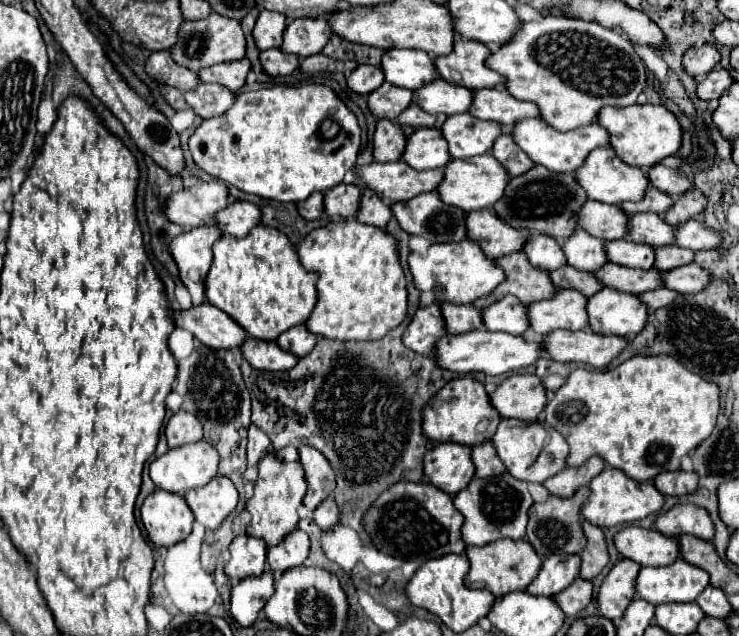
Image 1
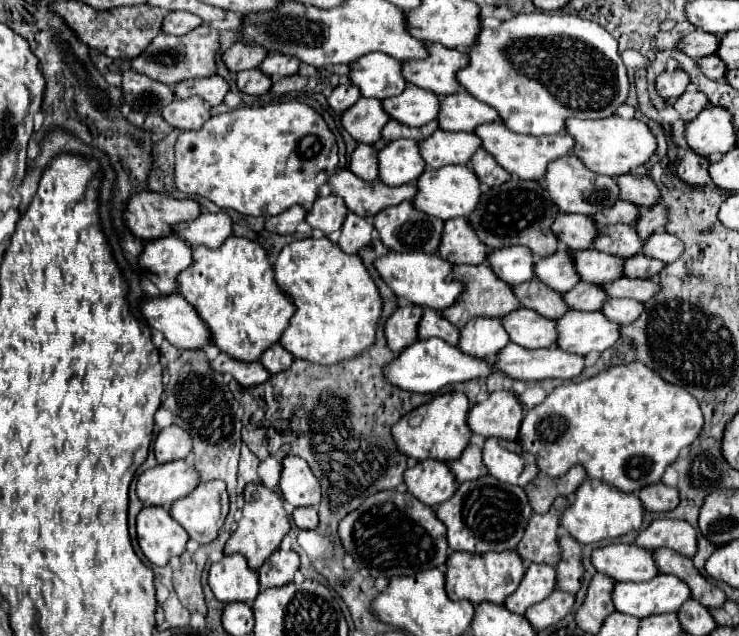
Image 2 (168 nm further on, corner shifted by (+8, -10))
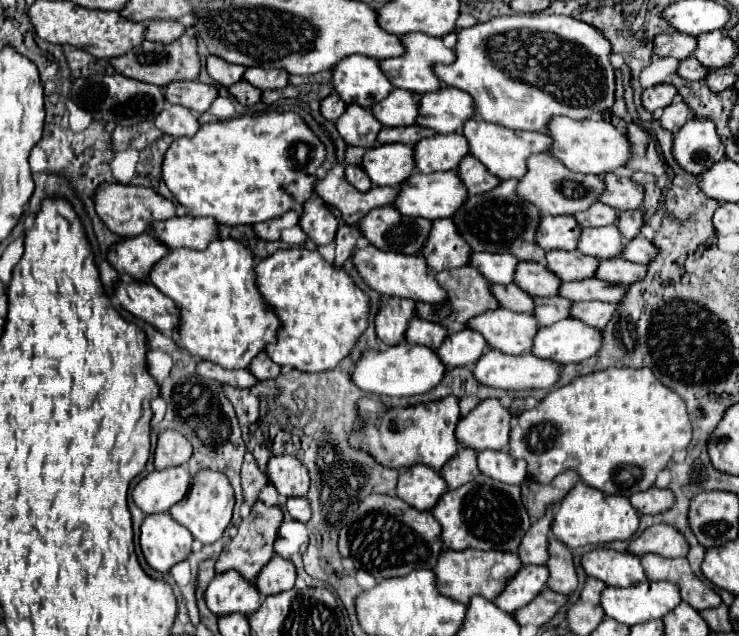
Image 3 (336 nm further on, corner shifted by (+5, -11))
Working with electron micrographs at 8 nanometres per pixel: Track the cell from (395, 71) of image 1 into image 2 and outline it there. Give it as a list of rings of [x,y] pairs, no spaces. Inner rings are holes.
[[[381,53],[363,55],[361,59],[353,61],[349,77],[351,77],[351,83],[361,89],[363,97],[377,97],[381,101],[401,95],[401,91],[405,91],[405,87],[407,87],[405,79],[401,79],[401,61],[397,61],[389,55],[381,55]]]

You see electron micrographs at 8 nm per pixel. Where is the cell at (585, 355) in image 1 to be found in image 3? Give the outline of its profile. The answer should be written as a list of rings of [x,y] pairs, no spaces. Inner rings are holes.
[[[490,348],[490,352],[486,352],[478,358],[472,374],[474,374],[476,382],[480,382],[484,386],[502,388],[502,390],[536,390],[536,388],[552,388],[556,384],[556,380],[560,378],[560,366],[554,364],[552,360],[542,360],[532,354],[508,356],[508,354],[502,354],[500,350]]]

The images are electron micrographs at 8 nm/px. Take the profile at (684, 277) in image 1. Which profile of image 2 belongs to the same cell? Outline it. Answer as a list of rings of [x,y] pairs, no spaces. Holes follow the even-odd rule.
[[[619,277],[607,285],[603,285],[605,291],[613,297],[629,297],[629,299],[637,299],[637,301],[649,301],[653,295],[657,295],[657,291],[661,291],[661,285],[657,283],[657,279],[625,279]]]

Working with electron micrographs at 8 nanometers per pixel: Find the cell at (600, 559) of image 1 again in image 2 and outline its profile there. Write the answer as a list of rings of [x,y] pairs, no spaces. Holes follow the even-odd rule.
[[[563,533],[559,537],[559,545],[563,549],[563,557],[557,565],[557,587],[561,591],[575,595],[583,583],[583,573],[585,573],[585,567],[581,561],[583,547],[575,539],[569,539],[569,533],[567,535]]]

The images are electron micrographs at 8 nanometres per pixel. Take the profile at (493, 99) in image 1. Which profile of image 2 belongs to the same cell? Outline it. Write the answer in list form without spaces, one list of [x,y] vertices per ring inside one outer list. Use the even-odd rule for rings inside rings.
[[[459,91],[455,95],[447,95],[441,99],[439,125],[445,131],[469,131],[473,133],[477,125],[501,121],[501,115],[493,111],[493,107],[473,99],[467,91]]]

